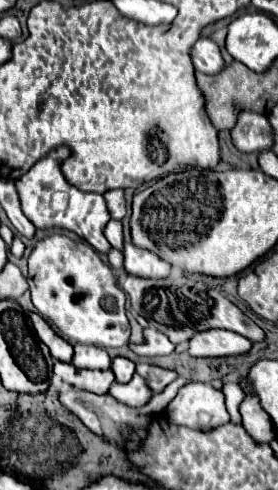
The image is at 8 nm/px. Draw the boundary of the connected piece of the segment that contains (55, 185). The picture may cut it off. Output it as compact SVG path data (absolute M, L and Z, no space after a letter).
M57 147L45 159L39 159L19 181L17 181L17 193L21 201L23 215L37 227L37 229L67 229L77 233L85 243L89 243L97 253L107 253L111 247L103 235L103 229L107 225L109 211L105 205L105 199L99 193L83 193L77 187L69 185L61 165L71 155L67 147Z

